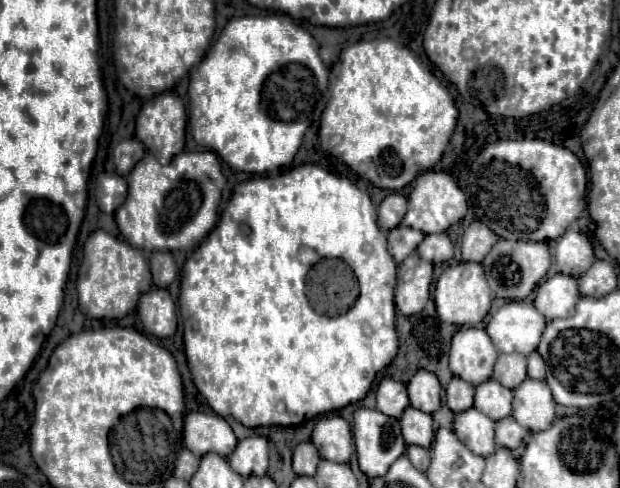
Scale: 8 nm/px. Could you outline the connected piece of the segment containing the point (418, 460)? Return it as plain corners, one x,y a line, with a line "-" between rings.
408,446
408,458
422,472
426,472
430,466
430,450
426,450
422,446

